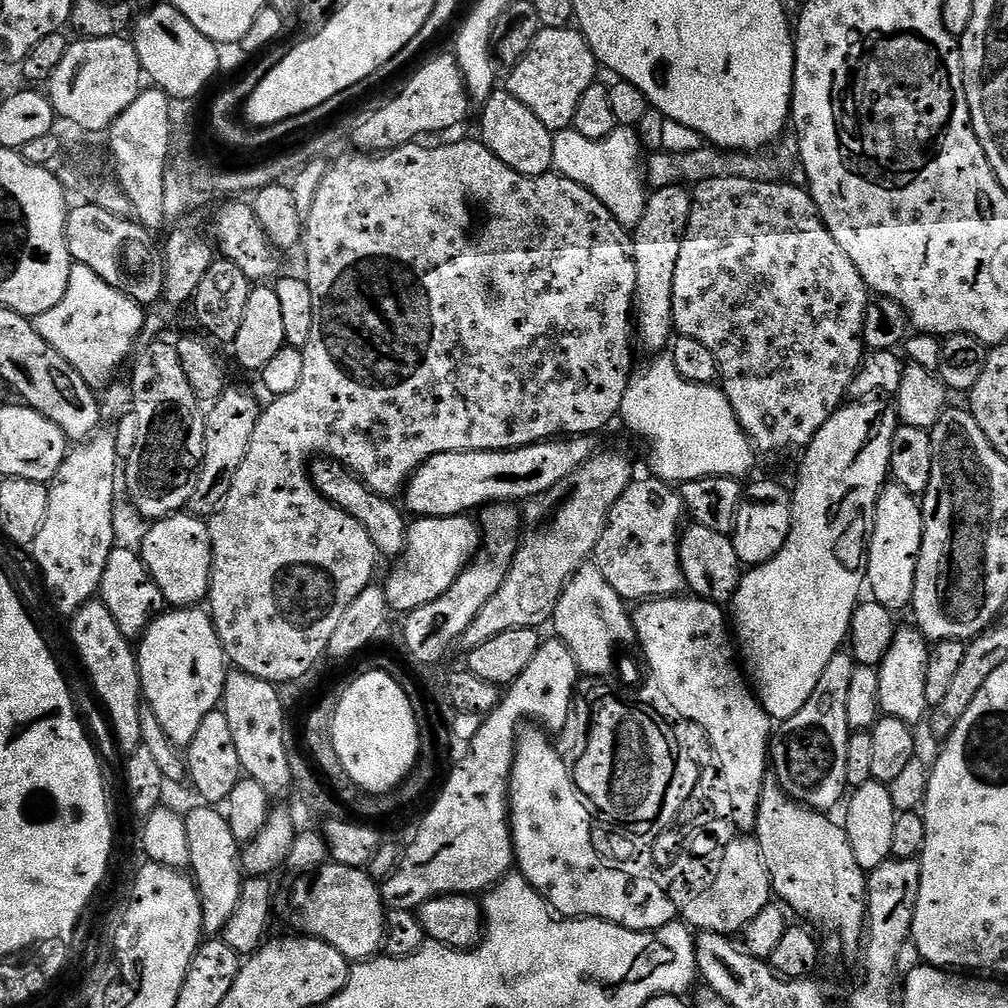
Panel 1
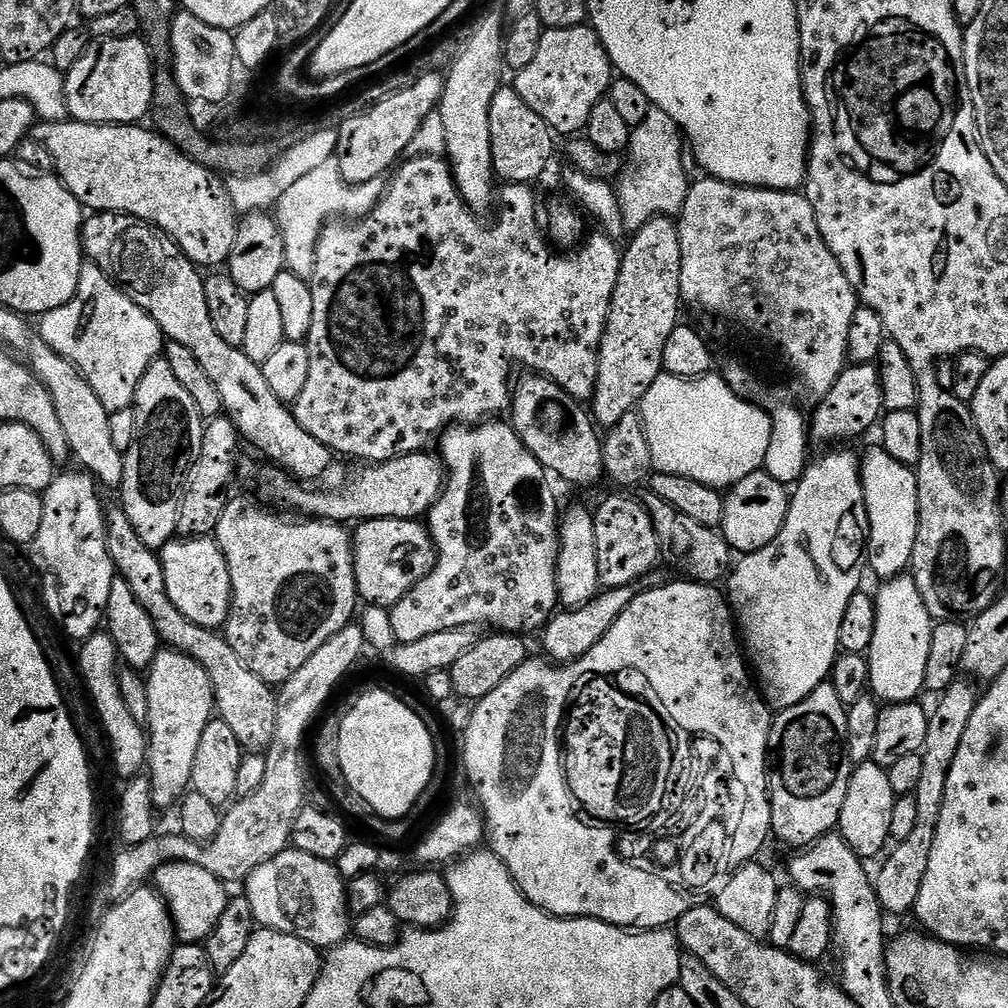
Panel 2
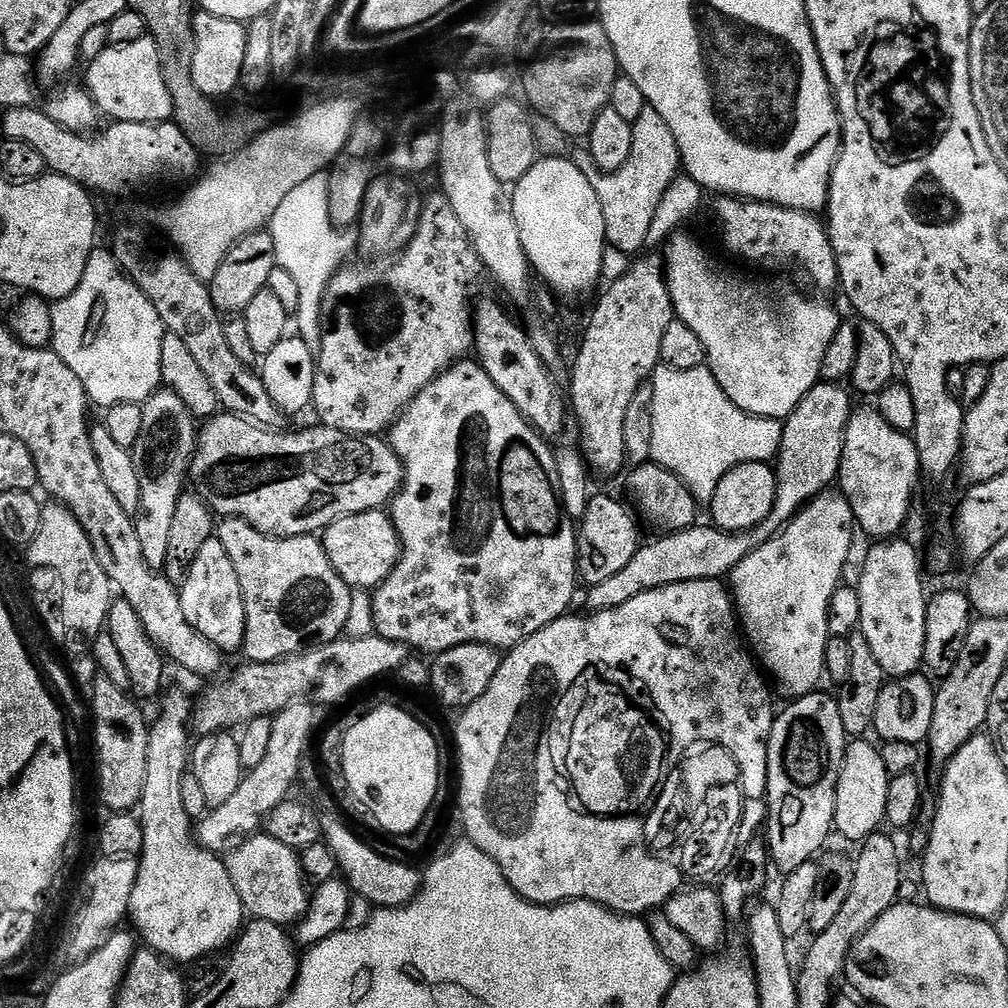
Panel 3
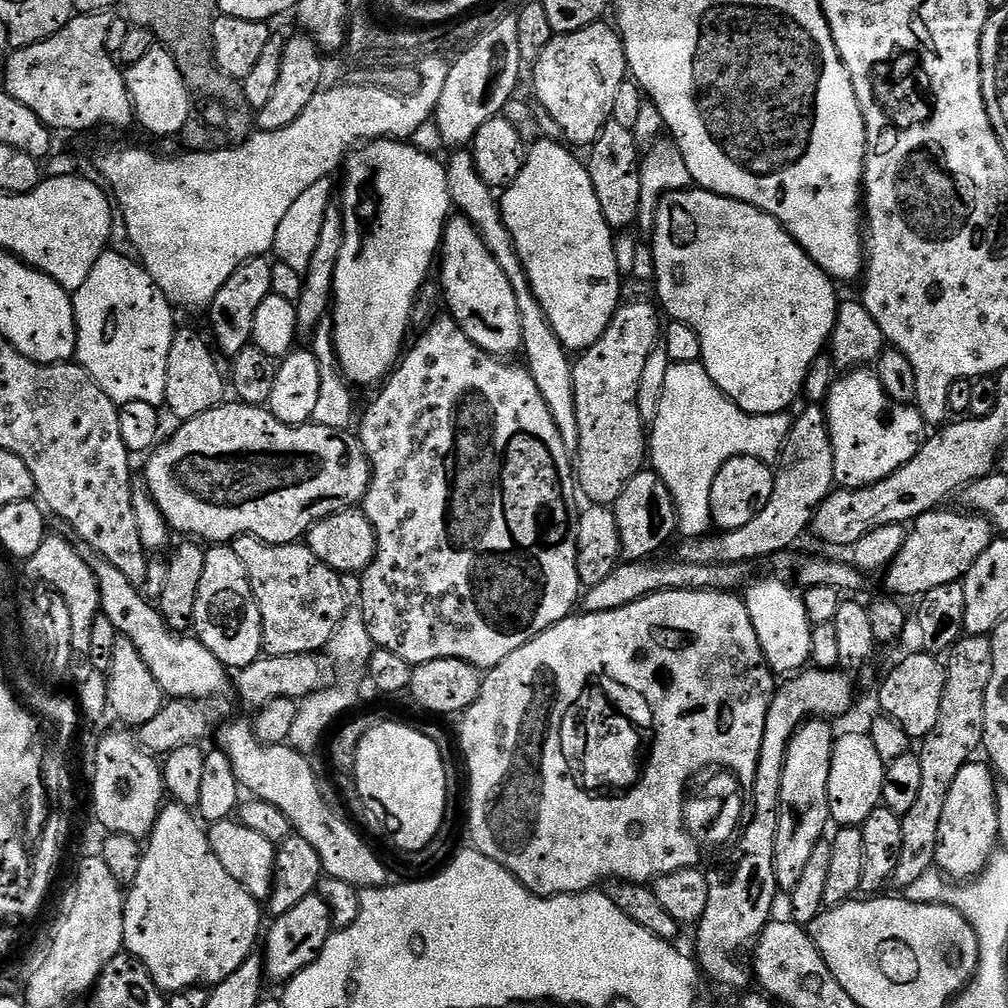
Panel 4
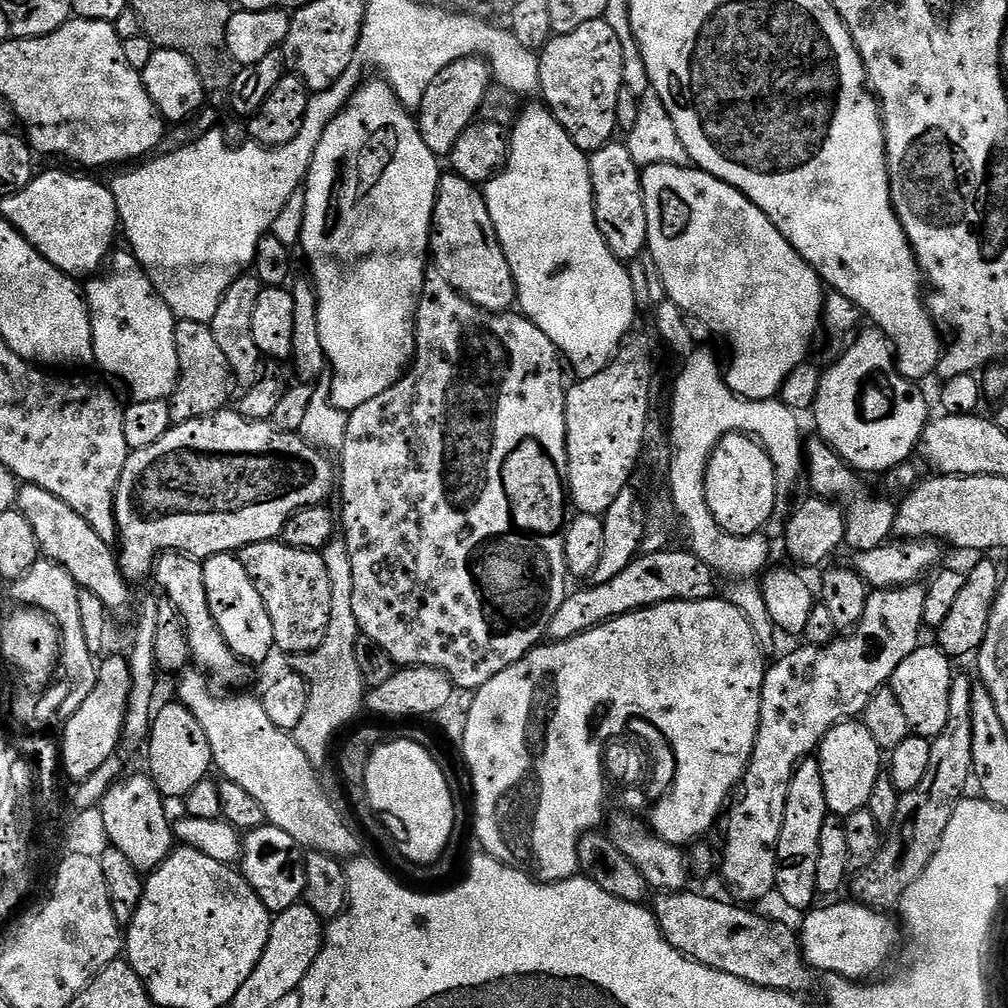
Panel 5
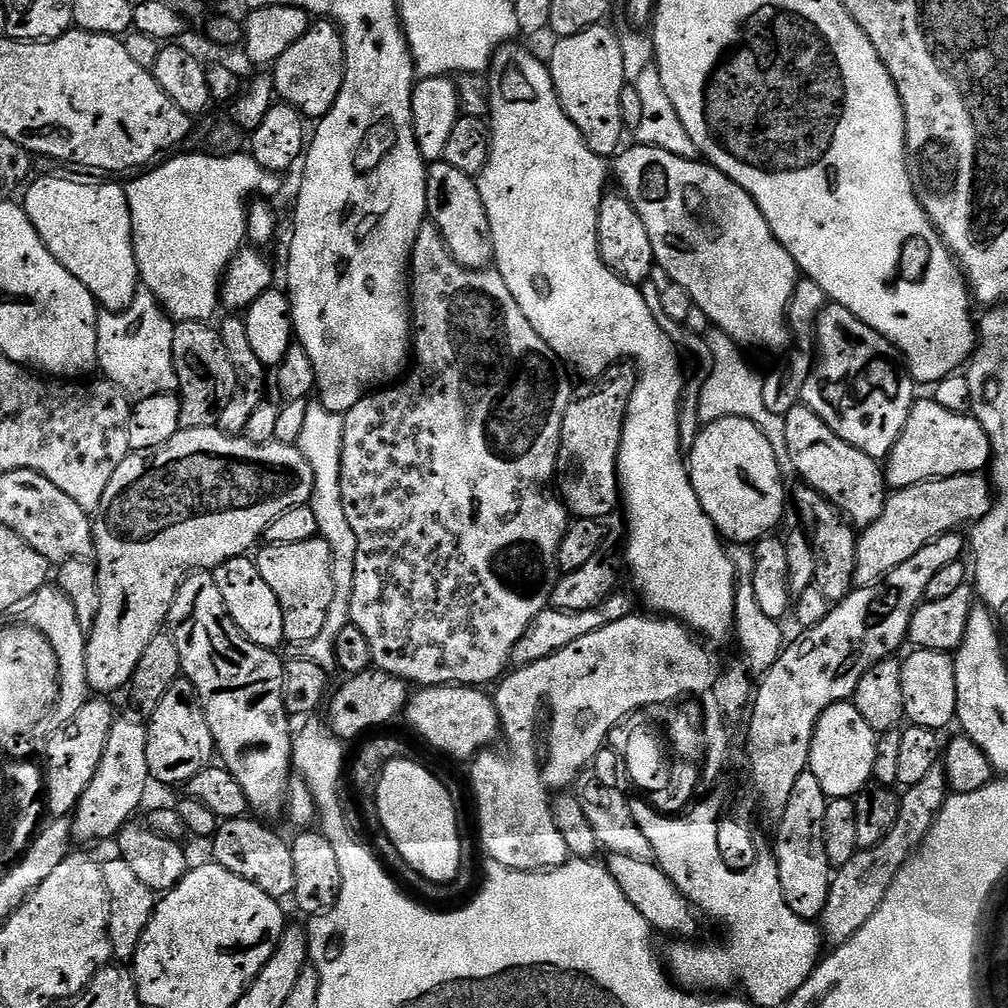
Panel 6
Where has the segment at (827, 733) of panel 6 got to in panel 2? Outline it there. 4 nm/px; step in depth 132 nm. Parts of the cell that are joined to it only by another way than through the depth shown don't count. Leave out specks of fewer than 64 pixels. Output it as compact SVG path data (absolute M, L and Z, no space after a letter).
M871 762L853 767L852 777L848 779L846 802L842 806L838 834L850 848L856 851L857 856L869 858L868 856L878 855L879 857L889 847L890 818L894 814L896 797L890 786L887 768Z

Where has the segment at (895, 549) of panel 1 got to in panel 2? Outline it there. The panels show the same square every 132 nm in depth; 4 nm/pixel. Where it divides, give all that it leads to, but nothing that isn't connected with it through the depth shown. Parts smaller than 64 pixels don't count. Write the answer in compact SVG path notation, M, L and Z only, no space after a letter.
M883 446L875 447L863 453L860 462L860 482L868 515L866 564L871 575L873 572L885 581L901 575L911 565L920 525L918 486L916 473L909 465L898 462L898 458L890 458Z

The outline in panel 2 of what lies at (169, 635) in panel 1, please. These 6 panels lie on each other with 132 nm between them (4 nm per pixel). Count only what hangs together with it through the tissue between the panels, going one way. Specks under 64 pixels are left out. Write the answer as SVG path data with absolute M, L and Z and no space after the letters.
M161 650L147 669L150 714L146 725L148 758L146 775L152 782L157 809L164 810L177 803L189 791L194 774L194 757L198 742L216 712L216 699L210 674L182 652Z

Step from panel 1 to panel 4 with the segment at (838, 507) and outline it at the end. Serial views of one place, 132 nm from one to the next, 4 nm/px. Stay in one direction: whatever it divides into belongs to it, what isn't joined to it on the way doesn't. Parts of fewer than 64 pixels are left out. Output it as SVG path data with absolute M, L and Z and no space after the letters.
M755 580L747 585L742 599L750 614L750 622L754 622L754 634L758 634L758 646L762 646L768 667L776 674L795 674L809 667L813 625L806 614L803 595L791 583L788 585L780 580Z

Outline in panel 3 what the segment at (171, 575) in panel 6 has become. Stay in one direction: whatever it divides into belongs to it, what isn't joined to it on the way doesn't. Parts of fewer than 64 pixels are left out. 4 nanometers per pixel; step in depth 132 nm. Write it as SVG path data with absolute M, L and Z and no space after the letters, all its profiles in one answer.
M217 414L198 432L190 467L190 484L220 518L245 520L263 536L310 536L323 533L338 518L383 509L404 483L404 467L391 443L380 436L358 437L315 426L301 432L261 428L241 416Z

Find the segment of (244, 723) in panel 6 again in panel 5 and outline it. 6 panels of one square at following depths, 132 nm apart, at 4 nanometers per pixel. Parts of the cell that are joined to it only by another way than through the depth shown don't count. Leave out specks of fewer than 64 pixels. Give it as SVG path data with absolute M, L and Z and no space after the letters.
M183 552L163 553L156 561L154 580L160 583L161 590L168 595L165 596L167 603L178 610L186 626L195 667L207 673L217 685L242 683L250 668L234 654L234 650L230 650L230 646L226 646L226 638L222 638L222 630L218 630L214 614L210 614L210 602L206 602L203 563L199 559L185 556Z

